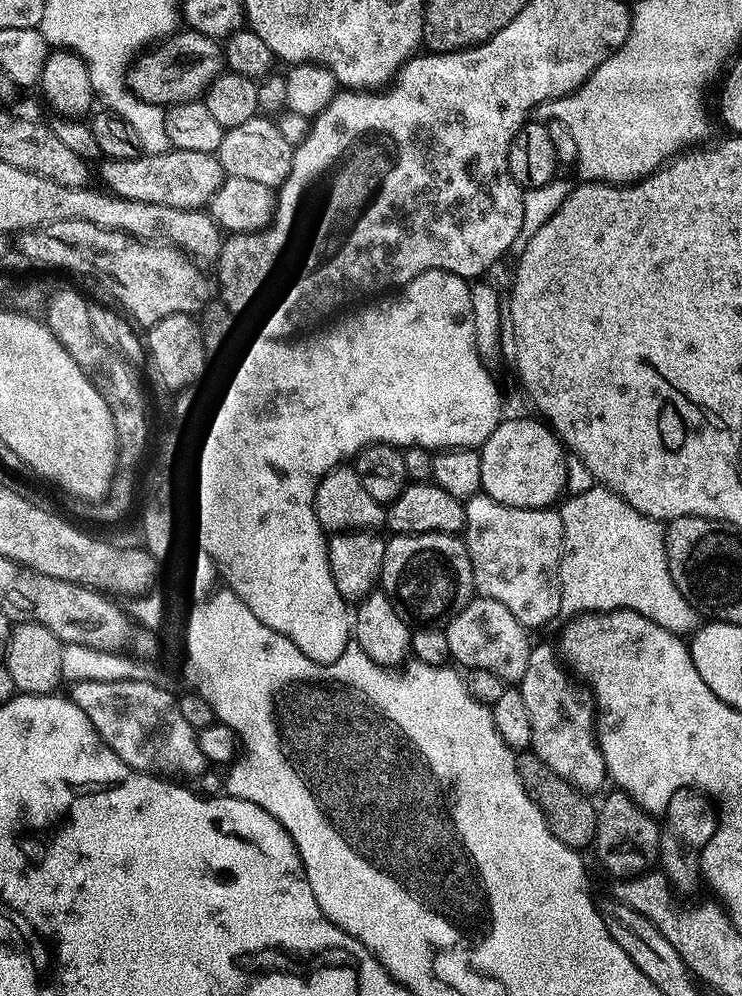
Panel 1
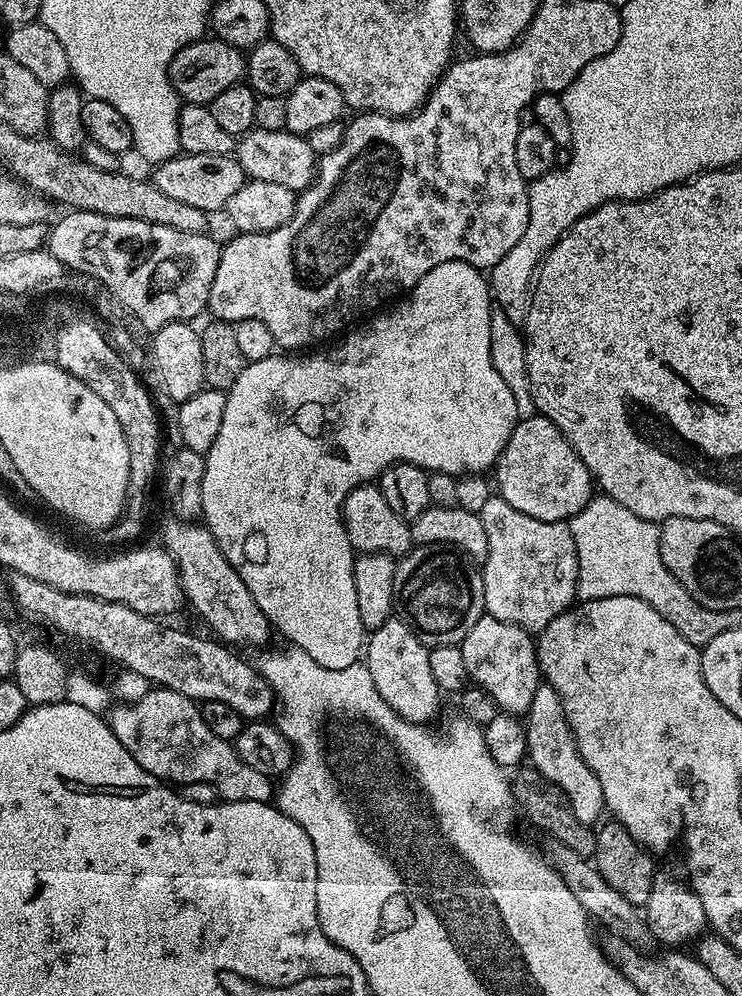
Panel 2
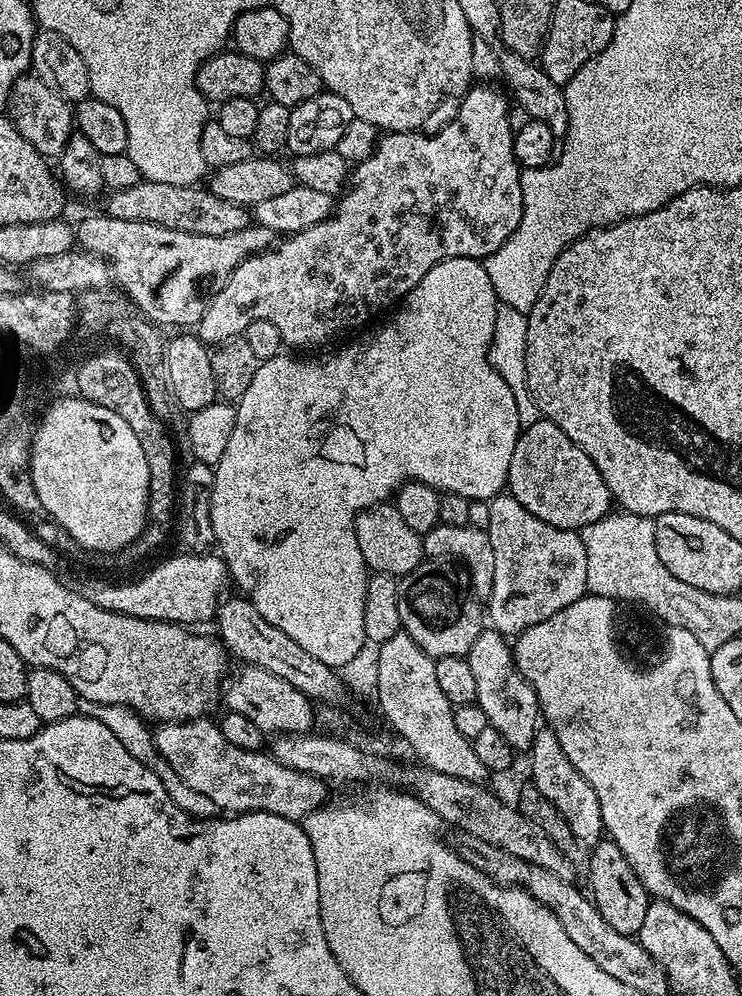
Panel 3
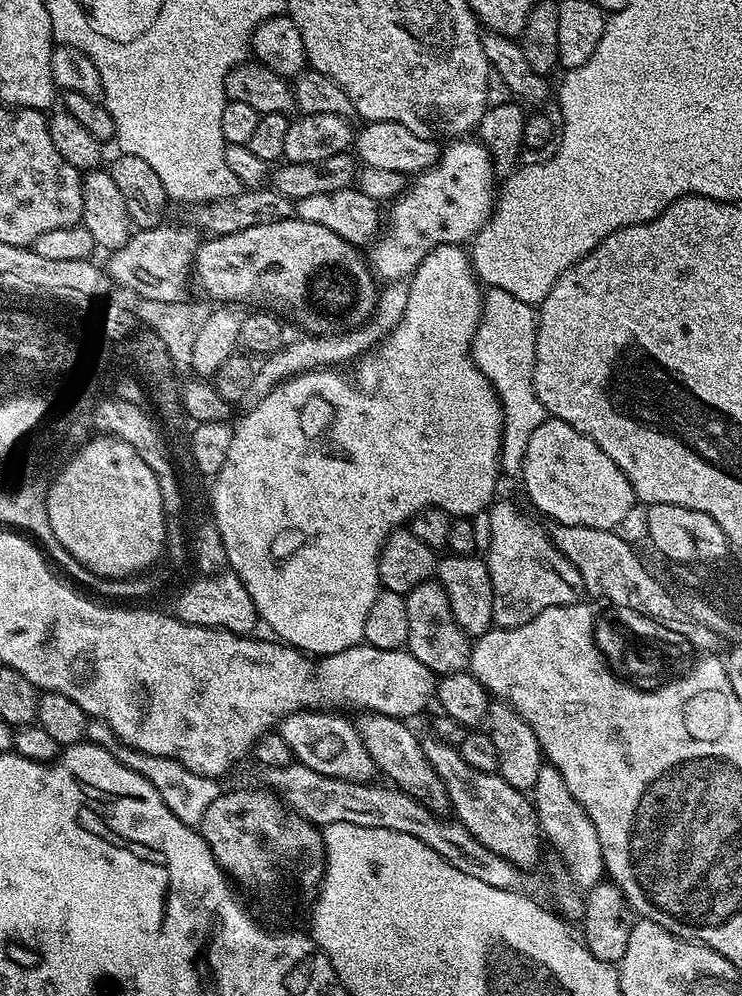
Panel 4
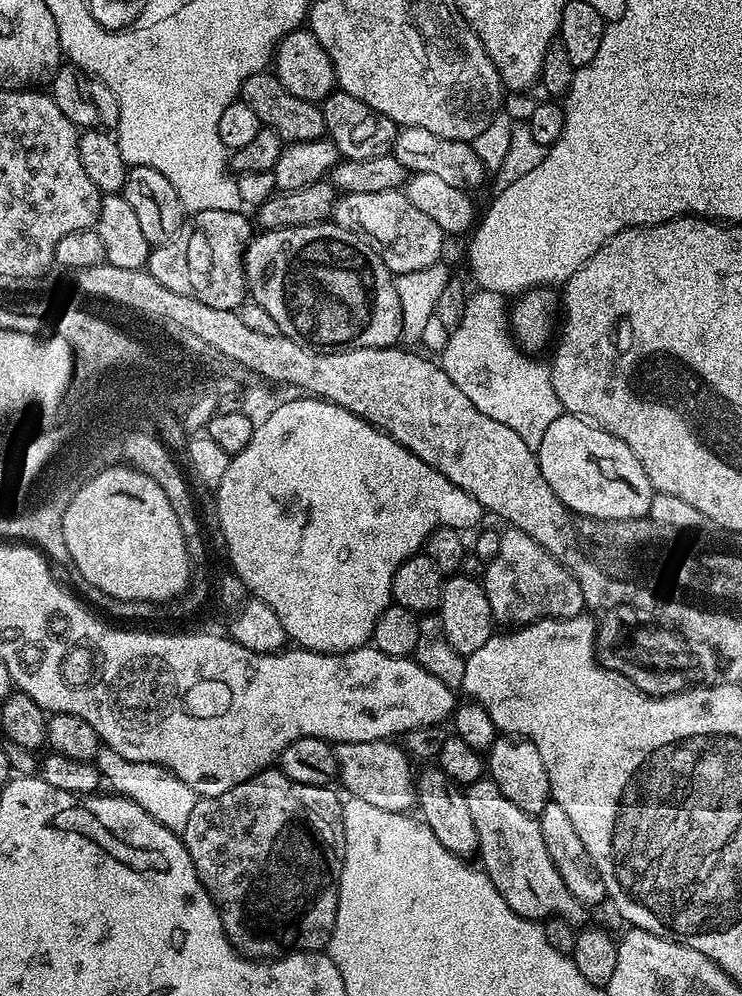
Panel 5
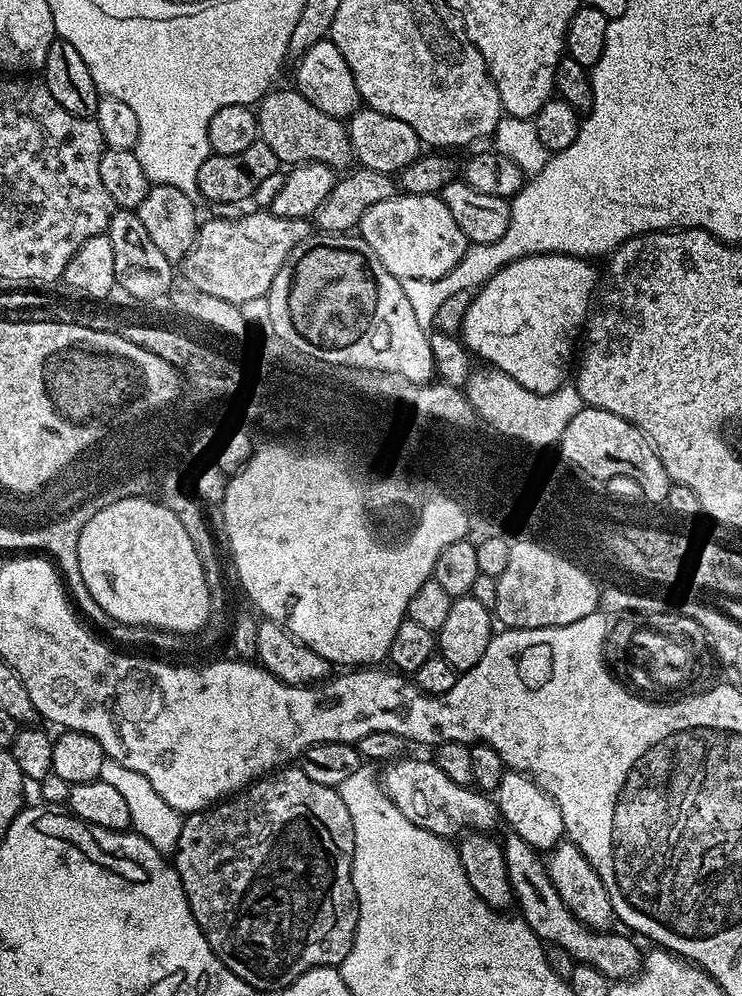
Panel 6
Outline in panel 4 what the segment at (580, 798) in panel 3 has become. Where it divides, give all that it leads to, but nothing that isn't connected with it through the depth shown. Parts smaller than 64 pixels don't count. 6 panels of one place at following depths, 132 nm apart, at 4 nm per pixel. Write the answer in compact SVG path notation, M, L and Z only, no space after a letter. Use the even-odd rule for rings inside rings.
M545 762L538 770L538 782L530 789L530 799L536 808L536 820L545 841L550 848L562 856L574 882L581 890L593 888L605 879L604 859L602 858L602 842L598 842L598 830L594 830L594 822L590 822L590 814L582 810L578 798L570 794L562 774L553 764Z

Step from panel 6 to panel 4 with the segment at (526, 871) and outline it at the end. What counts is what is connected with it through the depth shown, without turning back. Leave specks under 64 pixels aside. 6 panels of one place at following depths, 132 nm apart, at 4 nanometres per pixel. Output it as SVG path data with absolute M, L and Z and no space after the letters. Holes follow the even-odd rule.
M435 738L425 739L423 745L430 766L434 766L434 774L438 774L446 786L455 819L466 826L466 830L470 830L470 834L474 834L474 838L486 846L486 850L502 854L502 858L519 868L535 869L541 863L542 833L531 799L510 786L510 782L506 782L497 773L474 770L474 766L462 759L459 748Z

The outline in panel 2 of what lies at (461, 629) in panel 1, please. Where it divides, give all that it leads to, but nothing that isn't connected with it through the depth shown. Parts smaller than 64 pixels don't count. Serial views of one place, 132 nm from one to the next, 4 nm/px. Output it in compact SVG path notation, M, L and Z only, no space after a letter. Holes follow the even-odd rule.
M485 614L470 626L470 634L466 634L460 649L462 659L466 661L468 679L473 685L484 688L501 712L518 717L527 714L530 702L534 702L534 690L542 683L533 633Z

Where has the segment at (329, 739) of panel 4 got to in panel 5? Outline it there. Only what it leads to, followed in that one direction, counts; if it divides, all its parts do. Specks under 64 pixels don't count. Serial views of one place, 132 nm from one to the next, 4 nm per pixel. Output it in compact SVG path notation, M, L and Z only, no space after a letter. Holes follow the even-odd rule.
M391 739L346 742L336 744L334 751L340 771L339 783L344 783L343 791L357 796L361 805L377 808L386 814L408 814L417 807L417 777L414 775L414 768L412 772L413 761L399 743Z

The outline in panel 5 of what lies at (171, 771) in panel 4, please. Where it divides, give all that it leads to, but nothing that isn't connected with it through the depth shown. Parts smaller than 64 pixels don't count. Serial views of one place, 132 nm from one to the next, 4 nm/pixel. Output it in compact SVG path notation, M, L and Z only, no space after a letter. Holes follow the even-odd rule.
M101 747L94 763L96 769L100 771L101 781L107 787L109 784L112 787L109 789L115 795L124 796L127 800L142 806L142 810L146 810L150 818L166 826L166 830L177 834L184 833L186 824L190 821L190 813L194 810L198 799L196 792L190 790L186 782L182 782L162 766L150 762L130 762L130 758L122 758L122 754L117 754L116 751L105 747Z

